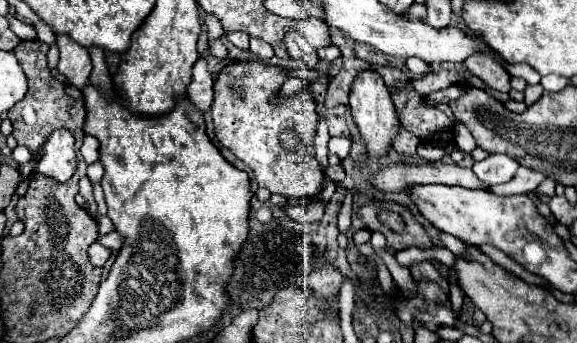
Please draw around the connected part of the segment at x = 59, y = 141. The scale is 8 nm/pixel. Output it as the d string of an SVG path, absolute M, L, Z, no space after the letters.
M54 130L44 144L44 158L38 160L36 172L52 176L58 182L66 182L76 172L74 138L68 130Z

